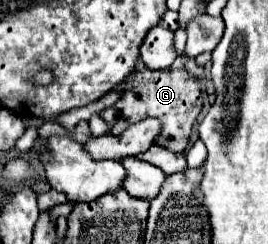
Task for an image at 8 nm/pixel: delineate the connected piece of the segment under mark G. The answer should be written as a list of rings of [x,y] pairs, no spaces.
[[[140,61],[136,65],[136,73],[132,73],[122,85],[124,89],[122,97],[116,101],[116,105],[108,107],[100,113],[100,117],[112,127],[112,135],[122,135],[126,127],[140,123],[148,117],[158,117],[160,121],[160,135],[156,139],[156,145],[166,147],[174,153],[184,153],[190,137],[190,129],[202,109],[202,95],[200,85],[194,81],[194,77],[186,71],[150,71]]]

